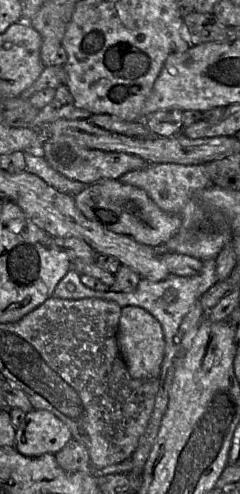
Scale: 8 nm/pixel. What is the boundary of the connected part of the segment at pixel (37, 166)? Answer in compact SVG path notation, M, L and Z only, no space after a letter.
M25 152L25 160L27 167L26 171L38 176L59 192L75 196L87 186L84 183L70 180L58 173L42 156L34 156L30 152Z

